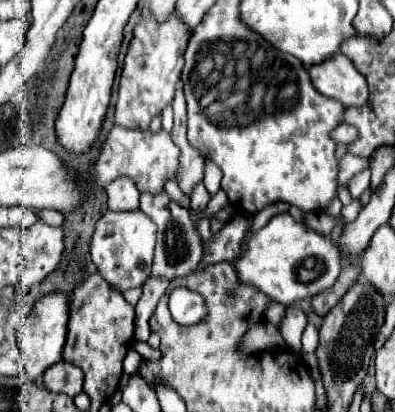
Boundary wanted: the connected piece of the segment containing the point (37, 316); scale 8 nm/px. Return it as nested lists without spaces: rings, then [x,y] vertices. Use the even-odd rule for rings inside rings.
[[[47,294],[35,304],[33,312],[17,328],[17,346],[21,350],[23,360],[27,362],[27,378],[39,378],[49,366],[61,362],[67,314],[69,314],[69,298],[63,294]]]

